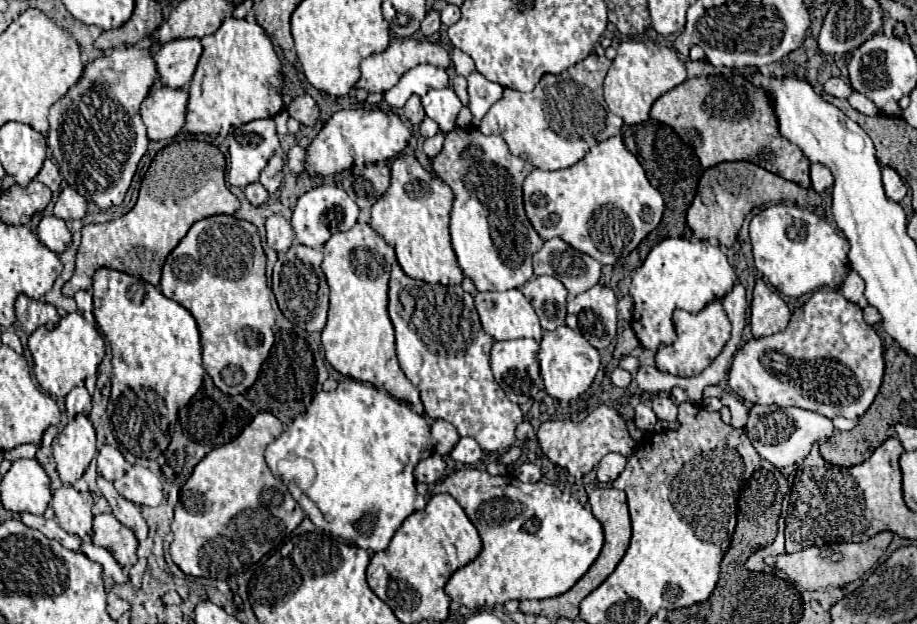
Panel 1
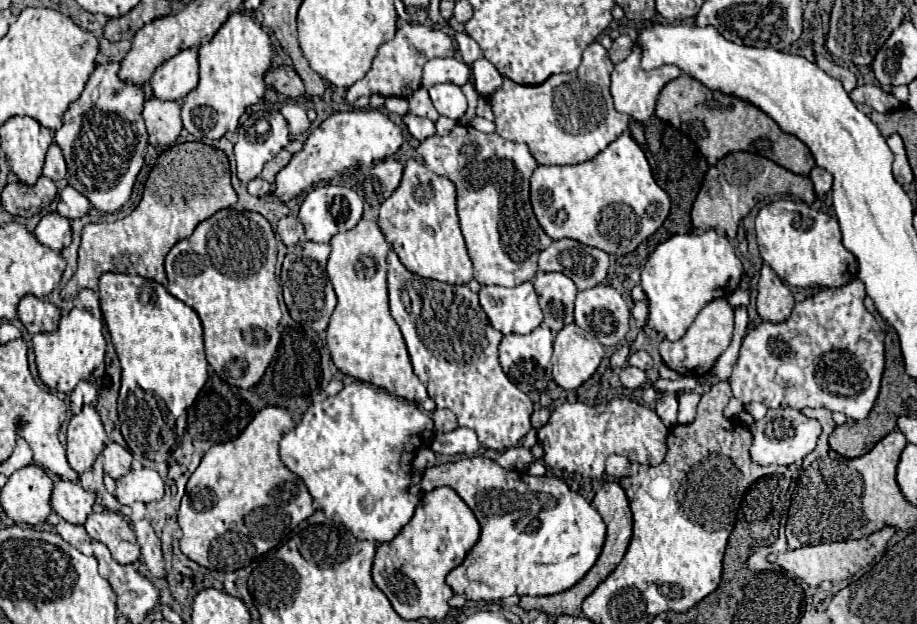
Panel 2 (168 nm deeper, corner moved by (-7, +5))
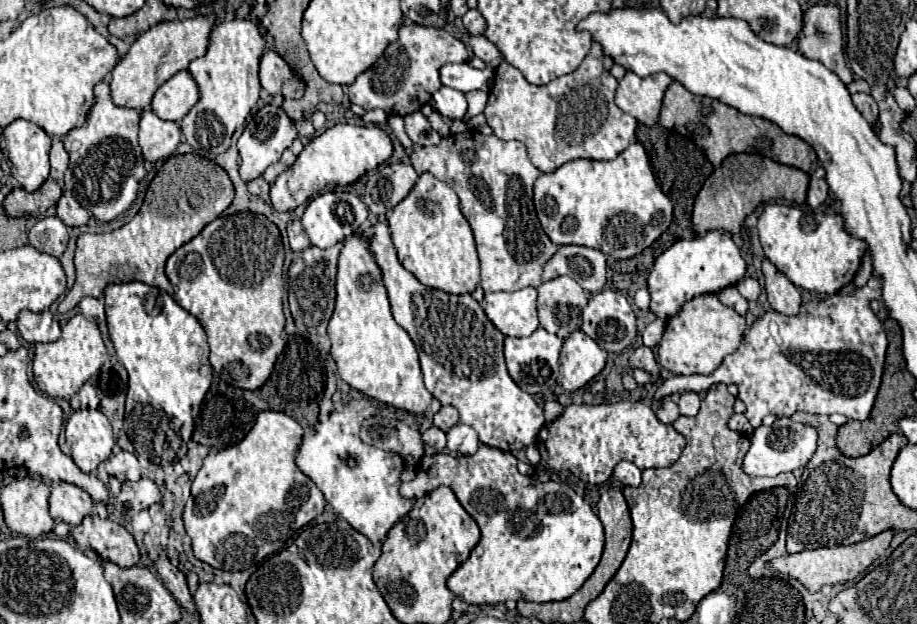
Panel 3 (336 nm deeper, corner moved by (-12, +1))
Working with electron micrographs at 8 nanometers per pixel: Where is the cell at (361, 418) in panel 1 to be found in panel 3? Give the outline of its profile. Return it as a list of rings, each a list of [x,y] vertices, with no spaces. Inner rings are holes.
[[[367,398],[349,400],[341,412],[333,412],[327,422],[315,426],[311,436],[303,438],[297,452],[297,466],[321,488],[325,500],[341,518],[345,518],[369,540],[383,542],[389,528],[411,510],[411,502],[399,494],[399,474],[403,466],[401,458],[397,454],[367,446],[359,438],[361,422],[375,412],[377,408],[367,402]],[[347,454],[357,458],[355,468],[349,468],[341,462],[341,458]]]

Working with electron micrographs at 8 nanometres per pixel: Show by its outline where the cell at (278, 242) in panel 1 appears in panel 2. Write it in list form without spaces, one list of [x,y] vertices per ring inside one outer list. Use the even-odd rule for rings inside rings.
[[[284,216],[280,222],[278,222],[278,234],[280,234],[280,240],[290,248],[294,244],[300,242],[300,238],[304,236],[304,226],[300,224],[300,220],[296,216]]]

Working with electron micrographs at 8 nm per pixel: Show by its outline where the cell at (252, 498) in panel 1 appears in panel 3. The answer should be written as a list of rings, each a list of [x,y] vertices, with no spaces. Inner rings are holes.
[[[269,410],[259,412],[255,426],[239,444],[211,452],[205,458],[199,474],[193,480],[191,504],[185,506],[183,512],[185,530],[193,540],[193,552],[199,560],[227,572],[247,570],[253,564],[261,562],[265,556],[279,552],[301,526],[323,512],[323,492],[295,464],[295,454],[301,440],[303,428],[291,416]]]

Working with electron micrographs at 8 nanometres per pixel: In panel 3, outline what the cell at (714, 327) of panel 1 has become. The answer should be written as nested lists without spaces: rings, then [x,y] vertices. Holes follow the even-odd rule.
[[[701,294],[681,306],[681,310],[667,318],[663,338],[659,342],[659,366],[671,374],[713,374],[723,358],[737,350],[743,340],[745,318],[733,308],[719,302],[715,294]]]

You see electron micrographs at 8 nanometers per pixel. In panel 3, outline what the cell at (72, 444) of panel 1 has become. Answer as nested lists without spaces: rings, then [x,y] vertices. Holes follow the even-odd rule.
[[[75,410],[65,424],[65,440],[71,448],[71,458],[83,472],[93,472],[109,458],[115,436],[107,416],[99,410]]]

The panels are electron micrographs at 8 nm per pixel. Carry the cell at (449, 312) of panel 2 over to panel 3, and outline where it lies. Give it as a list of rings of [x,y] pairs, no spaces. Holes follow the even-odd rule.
[[[375,222],[361,230],[361,236],[369,242],[369,250],[383,272],[393,318],[405,328],[419,352],[425,388],[441,404],[455,406],[461,422],[473,426],[483,444],[509,452],[519,452],[533,444],[545,424],[543,410],[511,380],[503,358],[505,336],[491,324],[479,302],[469,294],[453,296],[423,286],[397,260],[387,222]]]

